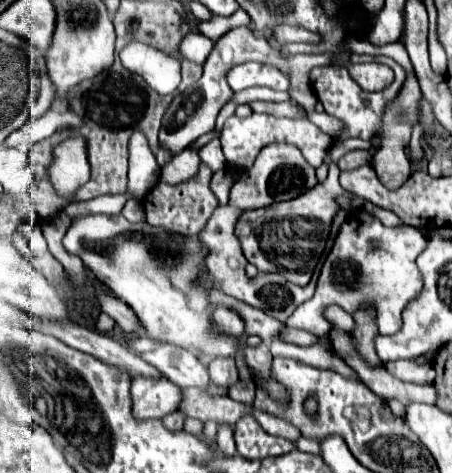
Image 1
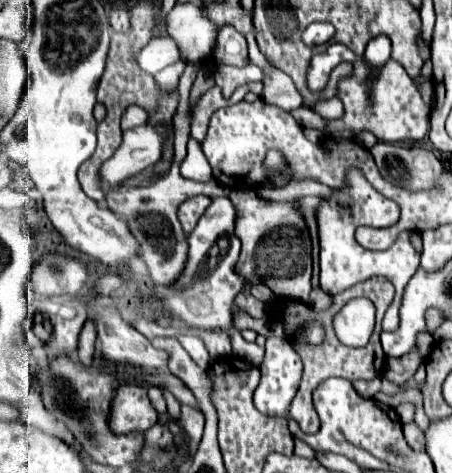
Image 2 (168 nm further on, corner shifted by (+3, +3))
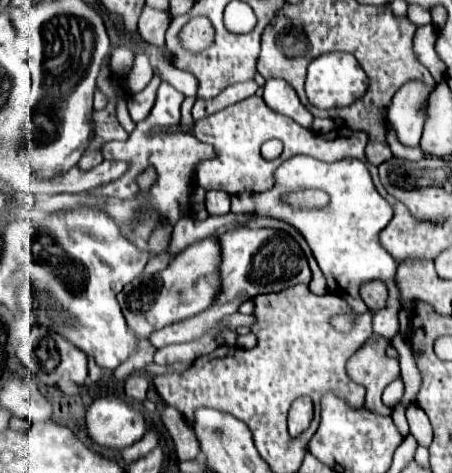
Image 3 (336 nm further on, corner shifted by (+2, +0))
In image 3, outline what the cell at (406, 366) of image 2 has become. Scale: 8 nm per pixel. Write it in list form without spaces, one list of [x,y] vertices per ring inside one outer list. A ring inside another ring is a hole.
[[[398,377],[396,381],[392,381],[392,383],[384,389],[382,401],[384,401],[388,407],[394,407],[394,405],[402,399],[402,393],[404,393],[404,383],[402,383],[402,377]]]

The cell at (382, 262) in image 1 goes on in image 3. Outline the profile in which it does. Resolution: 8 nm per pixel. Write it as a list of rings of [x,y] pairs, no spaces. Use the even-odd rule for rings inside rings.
[[[296,155],[282,163],[282,167],[276,173],[276,185],[274,189],[266,193],[240,193],[232,197],[232,211],[234,213],[248,213],[254,211],[258,215],[270,215],[276,219],[288,221],[292,227],[296,227],[308,241],[324,277],[330,293],[336,293],[342,299],[350,299],[352,291],[358,291],[358,285],[362,281],[370,279],[382,279],[388,285],[390,297],[388,305],[374,313],[374,333],[394,339],[394,335],[400,331],[398,313],[400,313],[400,289],[396,283],[396,269],[398,263],[394,257],[380,247],[378,233],[392,221],[394,209],[390,203],[380,197],[380,193],[374,189],[372,177],[366,169],[366,165],[358,159],[342,159],[336,163],[322,163],[308,155]],[[304,189],[320,189],[330,195],[330,203],[324,209],[298,209],[284,201],[286,195],[294,191]]]

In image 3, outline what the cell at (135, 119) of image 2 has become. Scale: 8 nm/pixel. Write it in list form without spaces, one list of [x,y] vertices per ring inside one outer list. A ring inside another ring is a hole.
[[[154,73],[152,81],[146,85],[144,91],[128,97],[128,111],[130,111],[130,117],[132,117],[134,123],[140,123],[150,113],[150,109],[154,105],[154,99],[156,99],[156,89],[158,89],[160,81],[162,81],[160,75]]]

